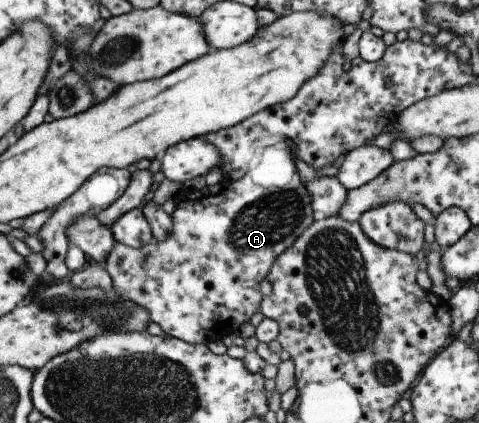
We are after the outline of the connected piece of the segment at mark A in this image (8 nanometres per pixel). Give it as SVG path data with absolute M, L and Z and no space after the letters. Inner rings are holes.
M293 172L283 186L261 187L245 173L235 181L224 178L199 190L181 188L174 198L168 237L139 248L116 242L103 267L111 277L114 293L123 301L133 301L144 308L150 322L155 322L165 335L187 344L206 345L227 334L238 334L238 328L259 312L259 282L265 278L270 264L311 224L312 215L309 193L297 172Z

